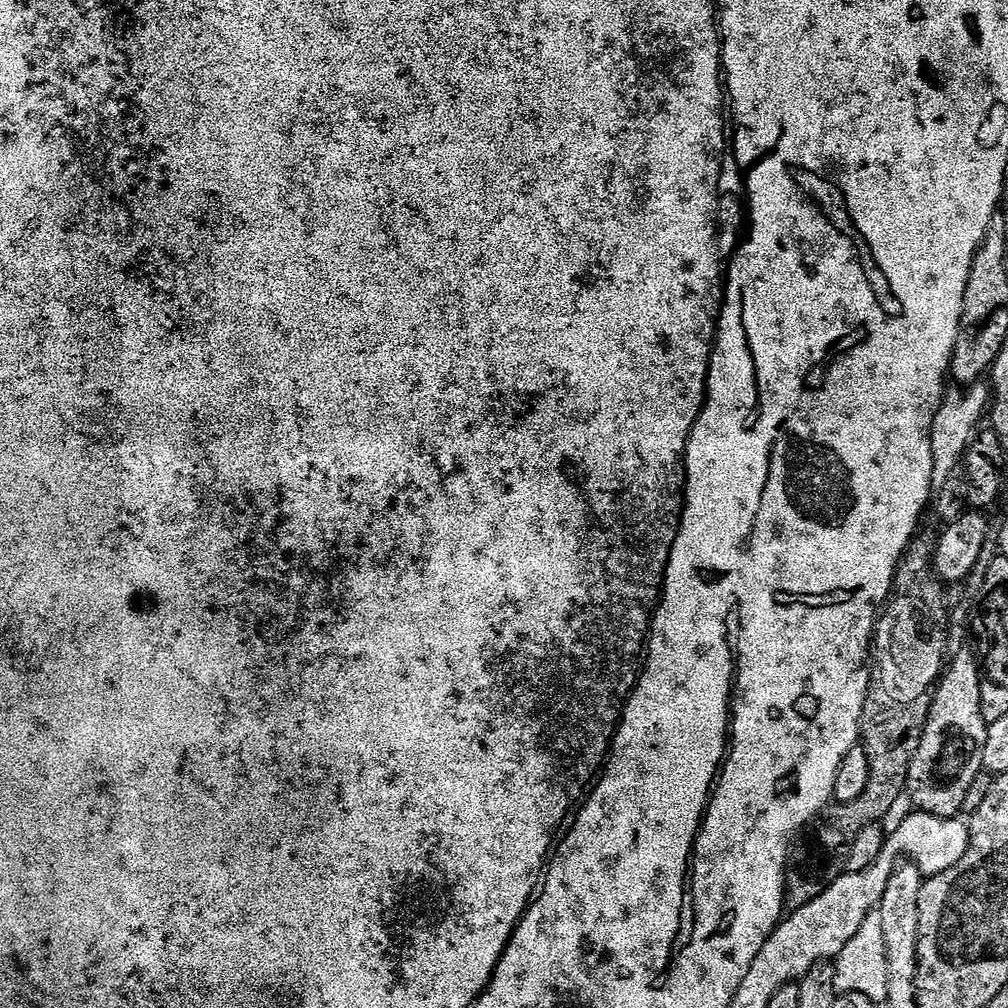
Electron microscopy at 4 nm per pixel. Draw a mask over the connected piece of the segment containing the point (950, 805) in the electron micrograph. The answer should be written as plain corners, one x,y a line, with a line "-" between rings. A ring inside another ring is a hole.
967,650
950,661
931,693
932,709
918,746
914,762
908,771
907,799
912,799
919,811
934,814
943,820
959,817
962,802
970,794
970,786
978,774
985,771
984,751
988,723
982,714
980,662
977,653

